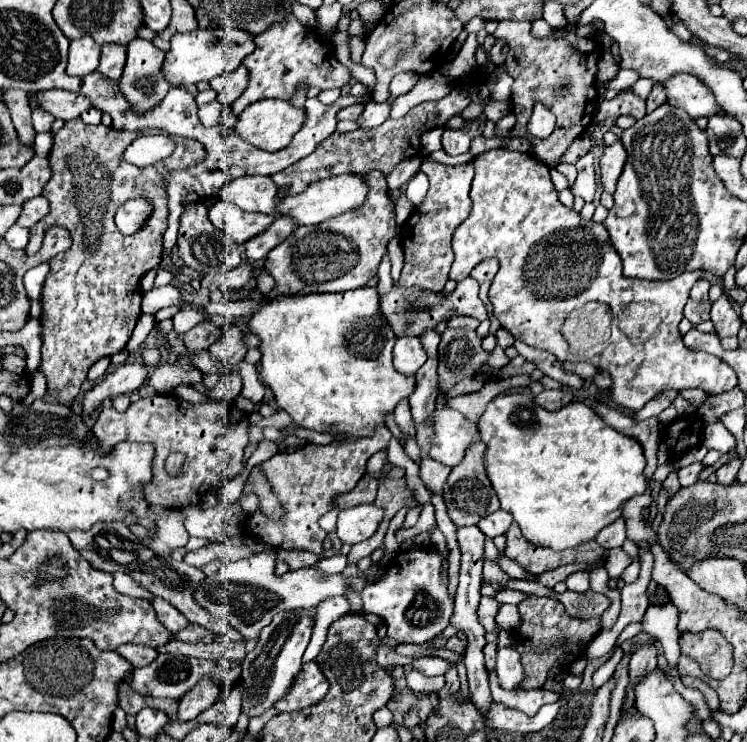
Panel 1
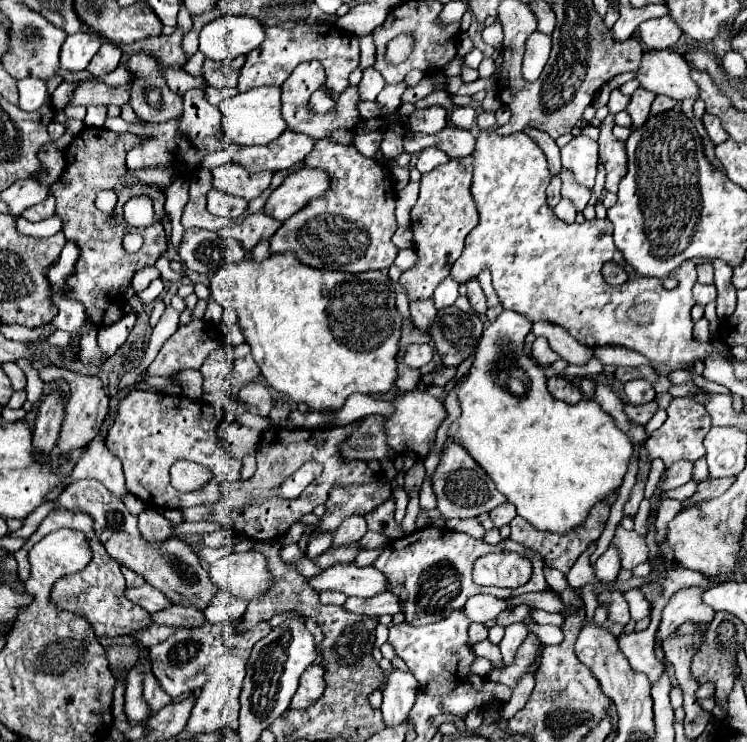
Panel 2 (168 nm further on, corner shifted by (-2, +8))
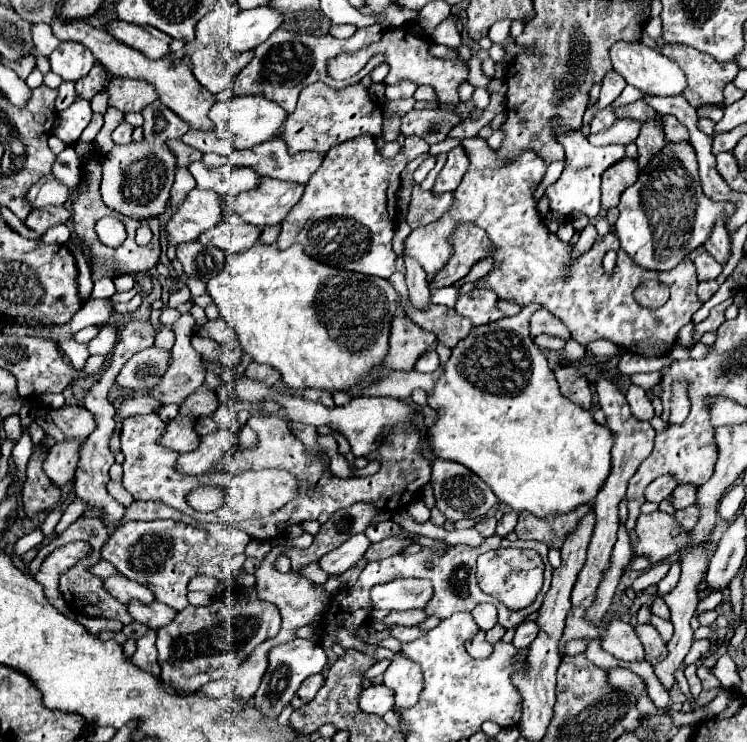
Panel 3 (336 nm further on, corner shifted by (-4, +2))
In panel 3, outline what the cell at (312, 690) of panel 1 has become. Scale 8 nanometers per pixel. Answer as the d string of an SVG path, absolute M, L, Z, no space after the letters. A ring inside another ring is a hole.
M322 674L308 676L308 678L302 682L302 686L300 686L300 690L296 692L296 696L292 698L292 706L298 710L298 708L302 708L304 704L308 704L308 702L318 694L318 690L322 688L322 684L324 684L324 676L322 676Z

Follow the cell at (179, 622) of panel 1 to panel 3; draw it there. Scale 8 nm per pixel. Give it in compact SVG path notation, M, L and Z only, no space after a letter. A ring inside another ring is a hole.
M110 576L110 578L104 580L104 586L122 604L128 604L132 600L138 600L138 602L144 602L144 604L152 604L156 600L154 594L146 586L136 584L132 580L124 578L124 576Z

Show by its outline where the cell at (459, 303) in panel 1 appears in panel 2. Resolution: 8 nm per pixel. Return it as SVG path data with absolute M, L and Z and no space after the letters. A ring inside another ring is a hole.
M478 280L468 282L468 302L476 314L480 314L480 316L486 314L486 296L484 296Z

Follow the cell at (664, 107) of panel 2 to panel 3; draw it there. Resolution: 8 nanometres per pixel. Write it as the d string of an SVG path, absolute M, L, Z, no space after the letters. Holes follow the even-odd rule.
M670 114L662 116L662 124L664 124L664 136L672 142L680 142L680 140L688 140L688 130L680 124L678 118L672 118Z

